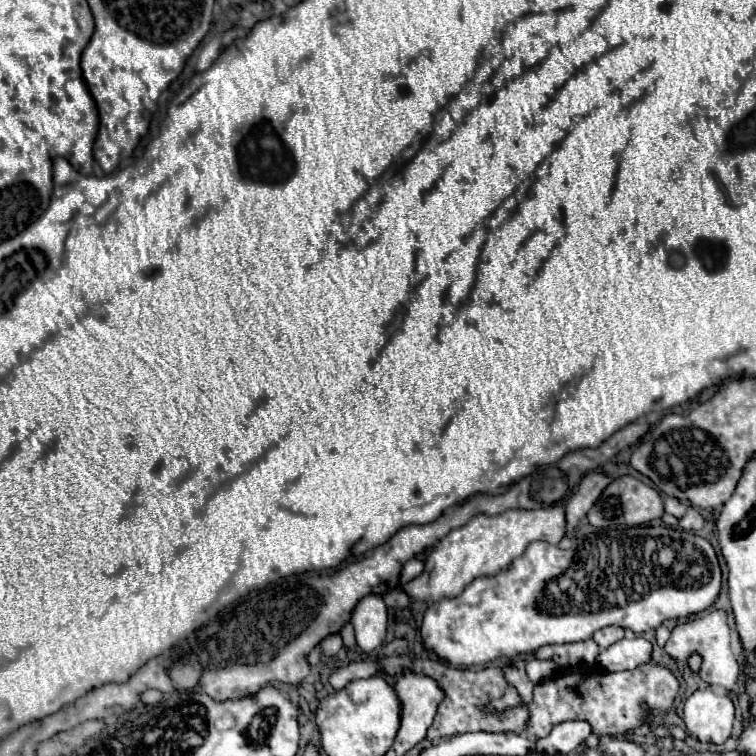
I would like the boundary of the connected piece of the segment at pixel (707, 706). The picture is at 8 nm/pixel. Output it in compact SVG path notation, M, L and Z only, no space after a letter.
M711 687L697 689L685 701L683 721L689 735L697 737L701 743L721 745L729 739L735 719L735 709L731 699Z

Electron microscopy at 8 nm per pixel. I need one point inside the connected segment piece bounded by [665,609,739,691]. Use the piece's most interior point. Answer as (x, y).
(710, 636)

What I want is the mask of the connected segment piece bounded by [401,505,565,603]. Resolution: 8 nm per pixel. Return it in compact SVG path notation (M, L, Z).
M559 505L535 511L509 509L495 517L475 515L467 525L453 529L447 537L443 537L435 545L435 549L427 555L425 559L427 569L413 581L401 585L401 589L417 601L435 603L443 597L457 597L473 579L491 577L509 569L513 559L521 557L521 553L525 553L531 541L559 543L563 535L565 535L565 511Z

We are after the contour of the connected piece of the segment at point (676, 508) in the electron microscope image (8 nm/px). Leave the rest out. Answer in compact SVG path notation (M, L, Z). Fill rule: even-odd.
M667 497L665 499L665 511L667 513L671 513L671 515L675 515L677 519L681 519L683 515L685 515L685 511L687 511L687 505L683 505L679 499L675 499L675 497Z

